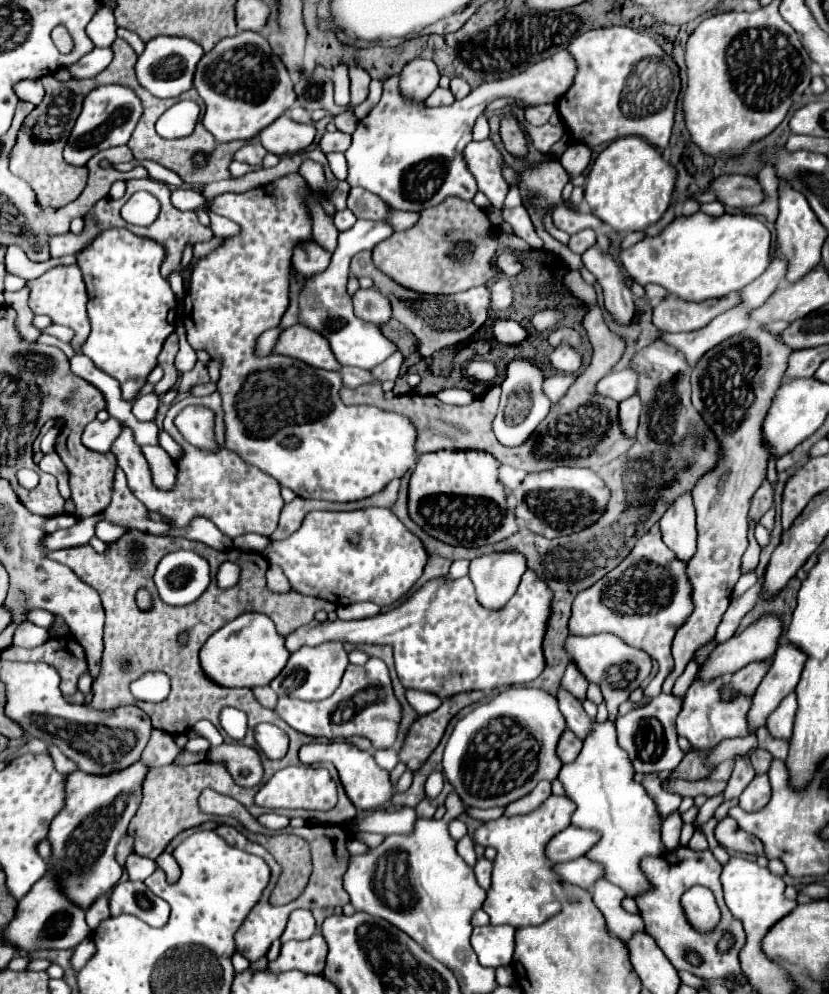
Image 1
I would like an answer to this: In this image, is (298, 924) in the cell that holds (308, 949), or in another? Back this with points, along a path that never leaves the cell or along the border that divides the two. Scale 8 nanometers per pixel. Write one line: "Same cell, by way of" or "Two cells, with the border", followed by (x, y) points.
Two cells, with the border (282, 943), (287, 943), (291, 940), (308, 940), (309, 938), (311, 938), (311, 936), (314, 936), (316, 934), (317, 930)

